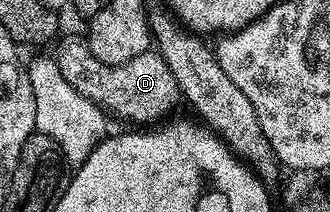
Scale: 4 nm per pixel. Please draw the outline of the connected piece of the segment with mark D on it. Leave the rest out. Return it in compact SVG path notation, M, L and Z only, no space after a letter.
M62 34L56 40L55 58L59 65L59 73L67 77L67 82L83 97L87 97L102 111L110 116L118 115L121 119L131 119L132 124L145 125L148 119L157 119L160 115L168 116L177 99L182 98L181 89L175 79L175 73L167 69L167 61L157 54L156 50L144 51L139 57L133 57L123 65L107 65L95 57L89 48L88 38L81 35Z

